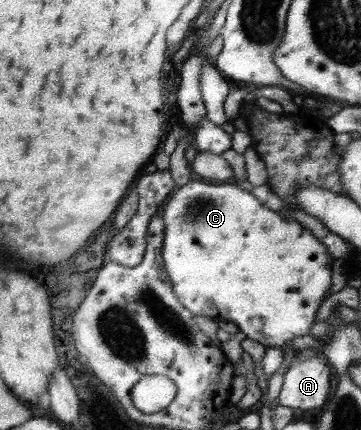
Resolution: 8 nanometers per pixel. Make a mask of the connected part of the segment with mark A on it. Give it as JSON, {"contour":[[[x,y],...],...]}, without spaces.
{"contour":[[[318,352],[308,359],[293,361],[292,366],[284,374],[284,382],[280,390],[278,402],[302,411],[322,412],[329,401],[331,374],[334,372],[323,354]]]}

